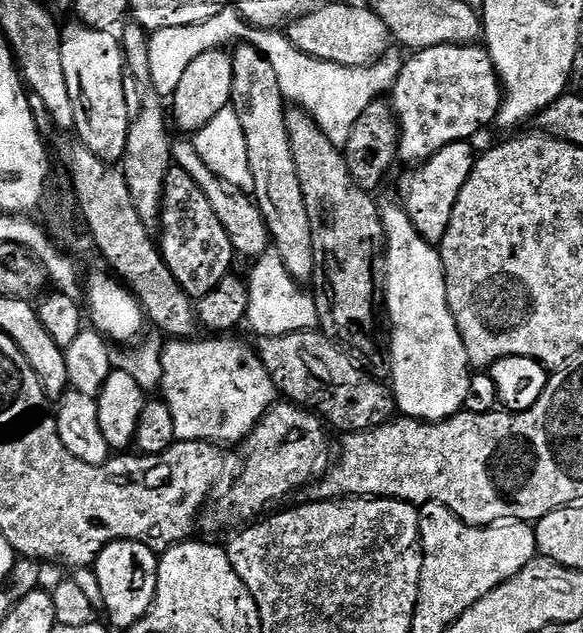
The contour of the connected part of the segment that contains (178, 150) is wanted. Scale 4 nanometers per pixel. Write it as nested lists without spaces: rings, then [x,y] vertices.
[[[177,139],[173,141],[173,165],[187,171],[187,175],[191,175],[191,179],[195,179],[195,183],[201,188],[203,195],[207,195],[207,203],[211,203],[215,215],[219,215],[219,223],[223,223],[223,231],[227,231],[227,239],[231,239],[233,252],[238,258],[256,259],[270,252],[269,228],[256,201],[242,189],[231,187],[231,183],[219,179],[219,175],[215,175],[215,171],[211,171],[211,167],[207,167],[207,163],[203,163],[203,158],[199,156],[199,151],[195,151],[192,140],[179,141]]]

